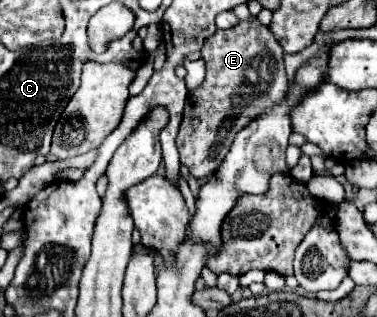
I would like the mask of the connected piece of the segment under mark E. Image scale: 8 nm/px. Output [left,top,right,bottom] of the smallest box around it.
[176,22,288,178]

